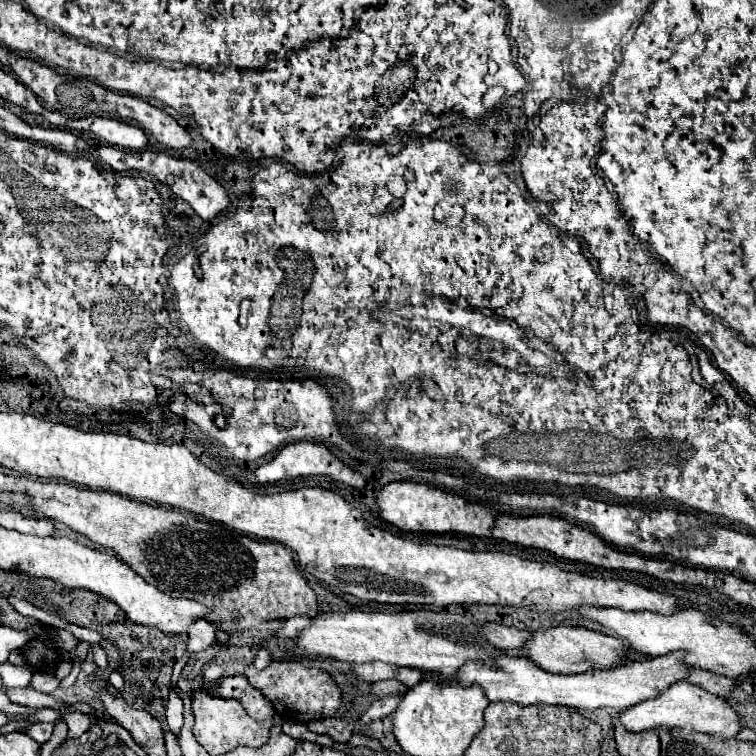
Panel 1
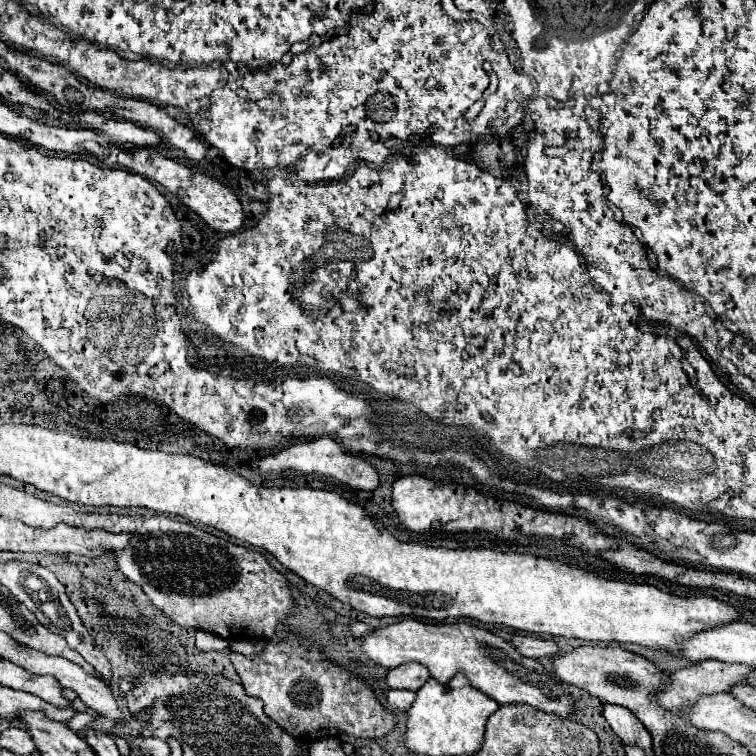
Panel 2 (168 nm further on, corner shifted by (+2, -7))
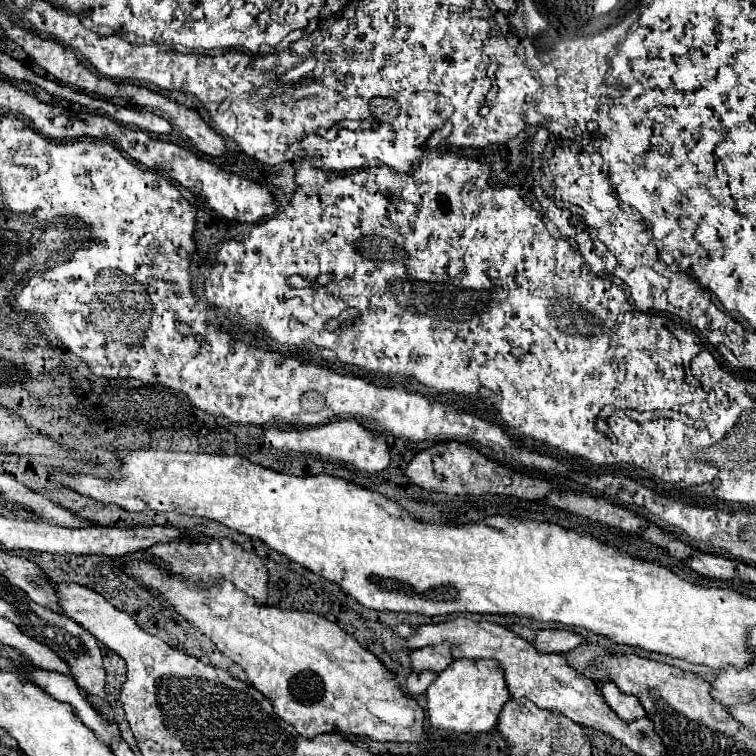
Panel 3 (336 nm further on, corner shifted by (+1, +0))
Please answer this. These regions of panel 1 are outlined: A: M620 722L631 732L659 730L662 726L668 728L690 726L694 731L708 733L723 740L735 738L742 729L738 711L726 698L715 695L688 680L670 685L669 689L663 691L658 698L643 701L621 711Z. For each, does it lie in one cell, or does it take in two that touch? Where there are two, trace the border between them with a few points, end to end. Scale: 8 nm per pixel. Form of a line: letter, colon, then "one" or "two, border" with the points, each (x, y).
A: one

